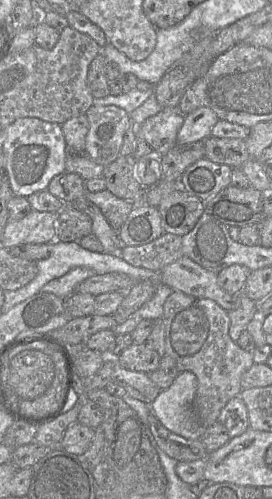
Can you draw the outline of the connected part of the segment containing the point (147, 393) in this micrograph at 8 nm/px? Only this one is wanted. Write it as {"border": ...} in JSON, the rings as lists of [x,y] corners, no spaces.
{"border":[[[116,364],[114,380],[124,387],[127,395],[148,405],[161,391],[148,373],[128,370],[118,364]]]}

